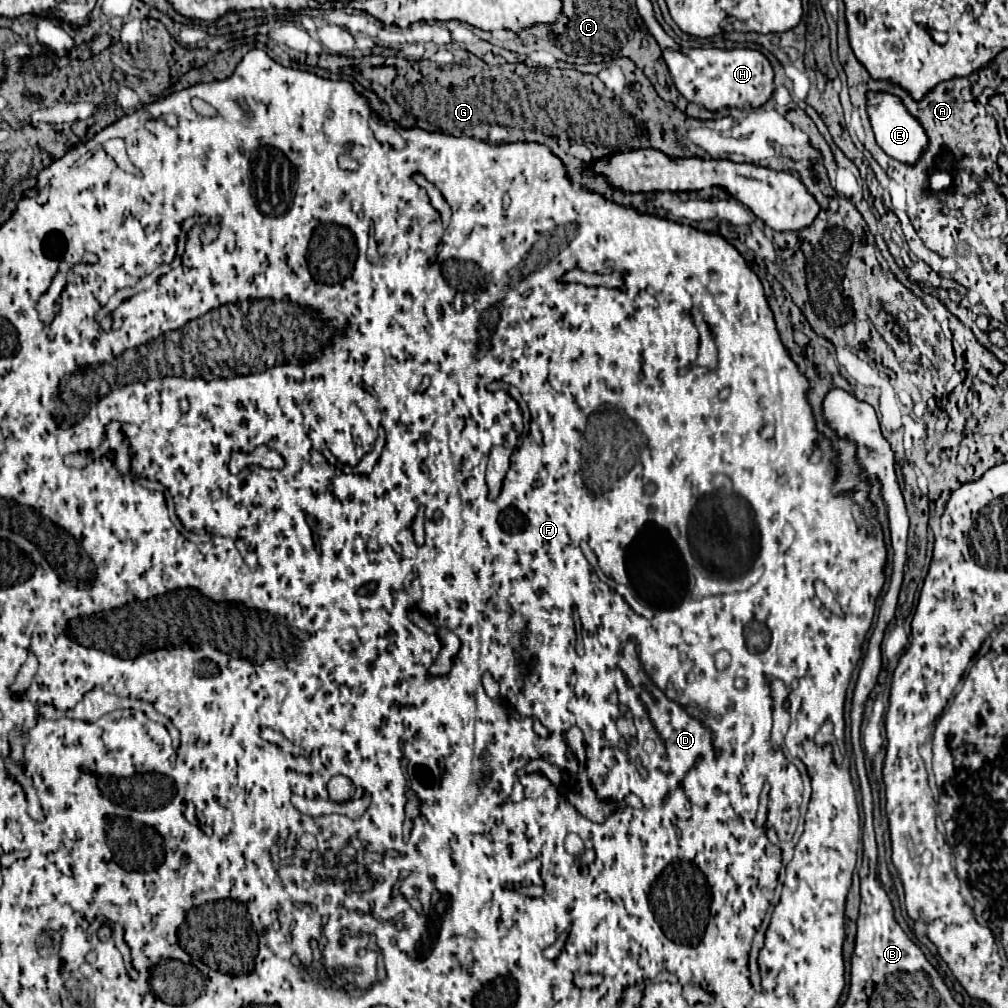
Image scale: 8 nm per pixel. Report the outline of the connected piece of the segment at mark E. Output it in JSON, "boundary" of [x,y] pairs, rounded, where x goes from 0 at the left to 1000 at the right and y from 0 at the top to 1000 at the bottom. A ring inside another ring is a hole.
{"boundary":[[[862,92],[862,118],[864,118],[864,124],[866,124],[866,132],[868,132],[868,138],[870,138],[870,144],[886,158],[890,160],[896,160],[896,162],[910,162],[910,156],[912,152],[920,146],[920,134],[916,130],[916,126],[912,124],[912,120],[908,116],[902,114],[902,110],[898,108],[898,104],[886,96],[886,94],[868,94],[868,92]]]}

